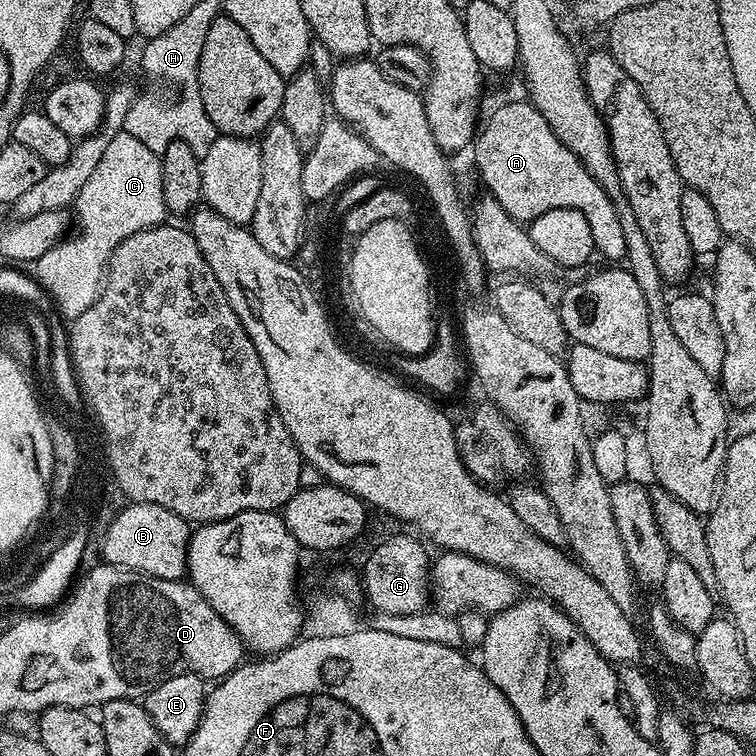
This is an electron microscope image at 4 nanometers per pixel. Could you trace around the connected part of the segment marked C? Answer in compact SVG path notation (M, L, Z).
M119 132L110 138L102 162L98 162L94 174L86 178L86 186L76 195L75 208L74 220L80 223L80 233L69 235L46 250L34 264L36 280L51 297L55 311L68 322L76 320L78 314L86 314L98 298L112 251L135 232L165 223L160 157L133 135Z

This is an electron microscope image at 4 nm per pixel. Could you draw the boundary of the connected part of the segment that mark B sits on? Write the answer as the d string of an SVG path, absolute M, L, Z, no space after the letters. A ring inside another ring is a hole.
M129 503L117 513L105 530L102 537L103 559L132 572L141 572L144 576L183 581L188 570L189 539L188 521L166 510L166 506Z

